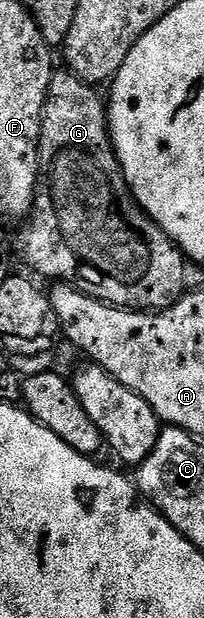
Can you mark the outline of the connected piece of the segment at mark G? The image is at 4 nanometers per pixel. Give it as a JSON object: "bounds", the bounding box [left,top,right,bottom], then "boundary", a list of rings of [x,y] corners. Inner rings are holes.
{"bounds":[16,69,187,311],"boundary":[[[61,69],[56,72],[53,76],[53,80],[51,81],[51,85],[49,86],[49,96],[47,97],[47,101],[45,102],[45,112],[43,113],[43,121],[41,122],[41,153],[42,156],[49,157],[49,155],[57,155],[53,159],[53,168],[48,168],[47,178],[44,180],[43,186],[38,190],[37,193],[37,202],[33,204],[33,214],[29,216],[27,222],[24,224],[25,227],[25,235],[21,235],[17,239],[16,246],[19,248],[21,246],[21,251],[25,254],[25,259],[30,263],[31,266],[34,267],[35,270],[38,271],[41,275],[46,275],[49,278],[49,281],[60,281],[62,283],[71,283],[77,290],[82,291],[83,293],[87,293],[91,297],[95,297],[96,299],[101,299],[105,303],[111,303],[114,307],[119,307],[122,309],[132,309],[135,311],[166,311],[168,307],[171,305],[175,305],[181,299],[182,295],[186,294],[187,288],[185,285],[185,269],[187,266],[187,260],[184,255],[181,254],[180,249],[175,246],[175,244],[171,241],[171,237],[167,237],[167,233],[163,233],[163,229],[159,229],[159,225],[155,225],[155,221],[151,221],[151,217],[147,212],[142,209],[138,203],[133,200],[133,195],[129,191],[129,186],[127,185],[127,181],[123,177],[123,169],[119,165],[119,161],[117,160],[117,154],[113,152],[113,139],[109,136],[109,113],[107,110],[106,100],[103,98],[102,92],[101,95],[96,86],[92,83],[85,83],[78,75],[74,75],[72,71],[68,69]]]}

